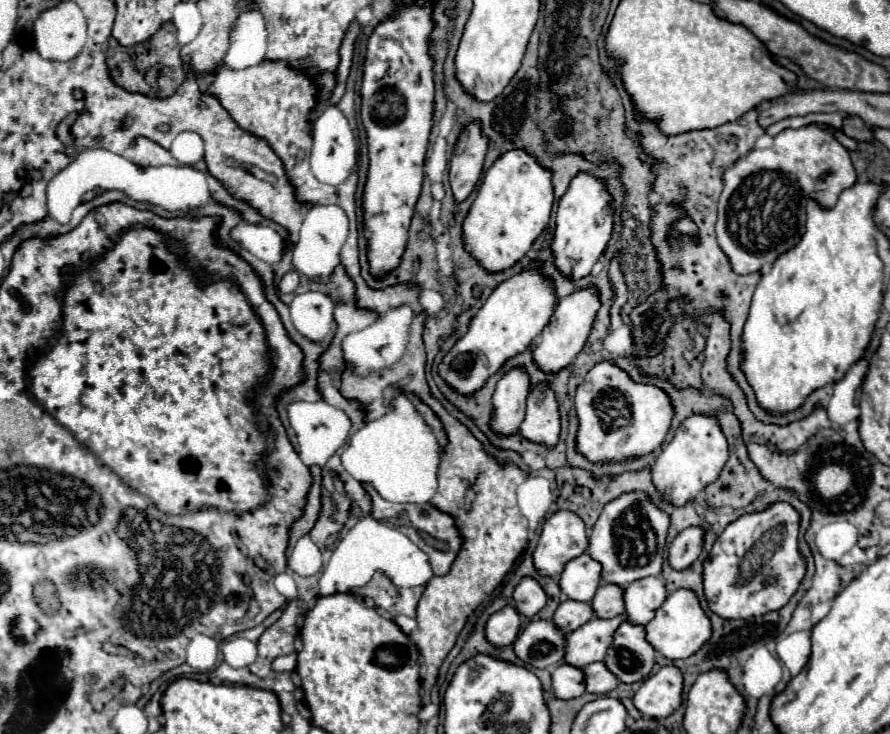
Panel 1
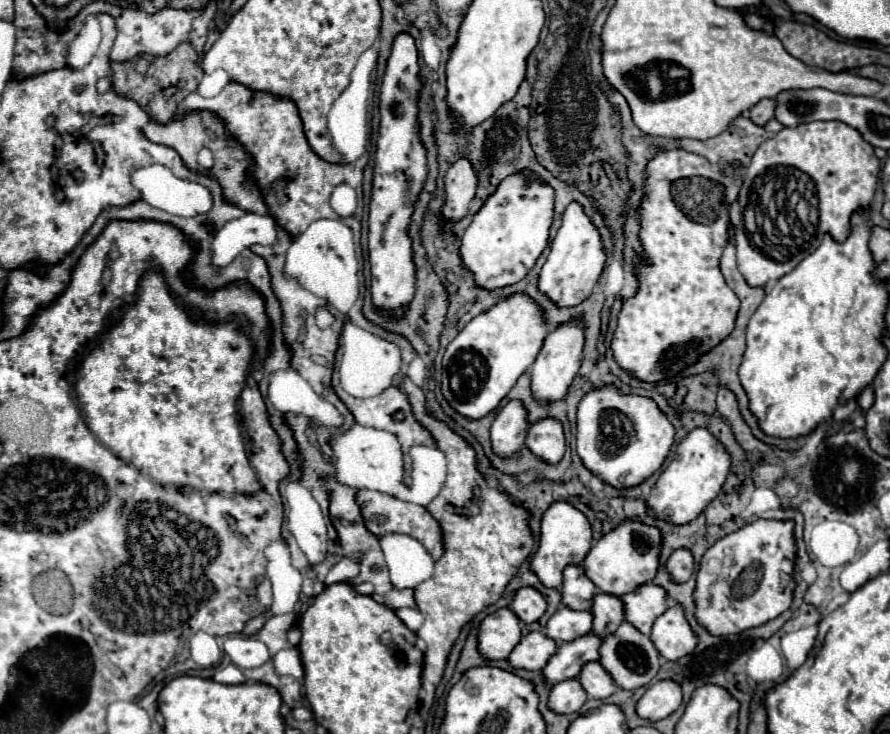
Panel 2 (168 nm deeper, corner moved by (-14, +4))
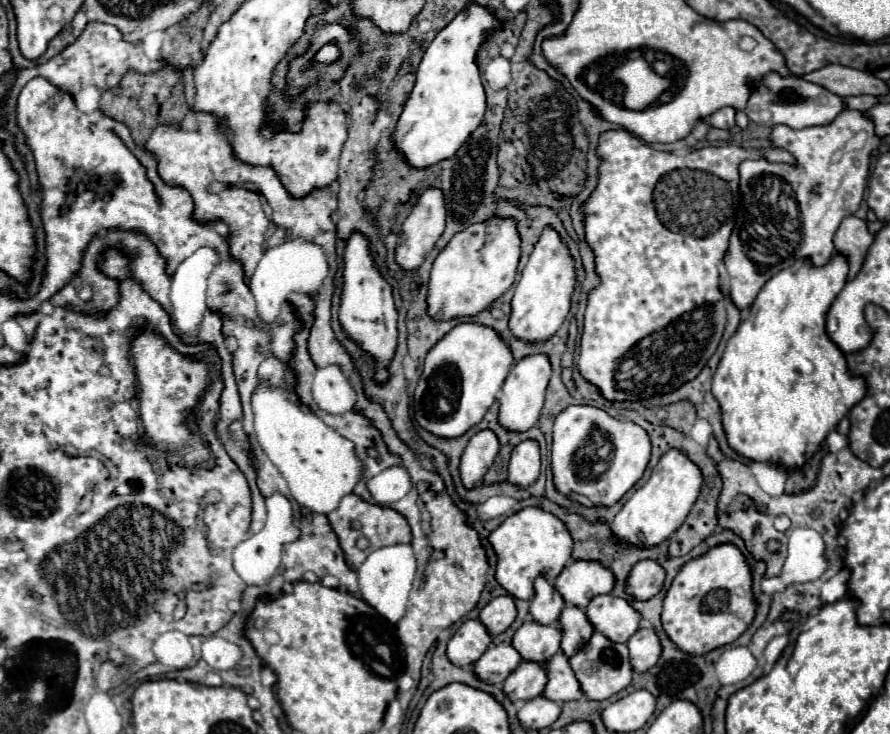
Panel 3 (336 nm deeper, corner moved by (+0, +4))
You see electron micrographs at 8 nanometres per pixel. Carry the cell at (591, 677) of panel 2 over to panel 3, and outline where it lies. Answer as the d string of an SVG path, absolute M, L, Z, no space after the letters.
M554 654L546 664L546 686L542 696L554 702L566 702L566 700L578 700L584 694L580 694L580 684L576 682L576 676L572 674L572 668L568 666L568 658L564 654Z

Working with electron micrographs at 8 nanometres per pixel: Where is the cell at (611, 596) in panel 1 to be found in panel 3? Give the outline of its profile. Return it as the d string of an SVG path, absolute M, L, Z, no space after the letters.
M568 604L560 612L558 628L562 632L562 654L568 658L576 654L576 650L580 650L580 646L584 646L584 642L588 642L588 638L594 634L592 626L588 626L588 618L584 618L584 610L576 610L576 606Z

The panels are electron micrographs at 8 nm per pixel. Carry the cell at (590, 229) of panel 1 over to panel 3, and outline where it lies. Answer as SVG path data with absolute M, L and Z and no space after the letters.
M548 226L538 244L534 246L534 252L530 254L528 264L522 270L520 282L514 288L514 298L510 302L512 312L508 320L510 332L528 344L538 344L550 340L558 328L562 326L564 318L570 310L570 298L574 292L574 262L568 254L568 248L560 242L560 236Z

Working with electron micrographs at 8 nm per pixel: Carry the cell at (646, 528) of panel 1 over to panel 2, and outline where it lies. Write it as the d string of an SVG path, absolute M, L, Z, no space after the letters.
M624 520L614 530L596 540L584 560L586 576L596 584L598 592L622 596L656 578L662 552L662 532L640 520Z

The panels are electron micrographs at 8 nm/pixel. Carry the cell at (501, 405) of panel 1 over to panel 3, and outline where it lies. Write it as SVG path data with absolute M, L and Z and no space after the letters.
M482 430L470 438L458 466L464 488L472 490L482 482L482 476L494 462L498 450L500 450L500 444L492 430Z

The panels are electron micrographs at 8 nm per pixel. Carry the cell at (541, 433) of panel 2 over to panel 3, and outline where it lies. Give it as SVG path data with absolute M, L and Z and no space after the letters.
M526 440L520 442L508 462L508 482L518 488L528 488L536 482L540 474L540 450L538 442Z

